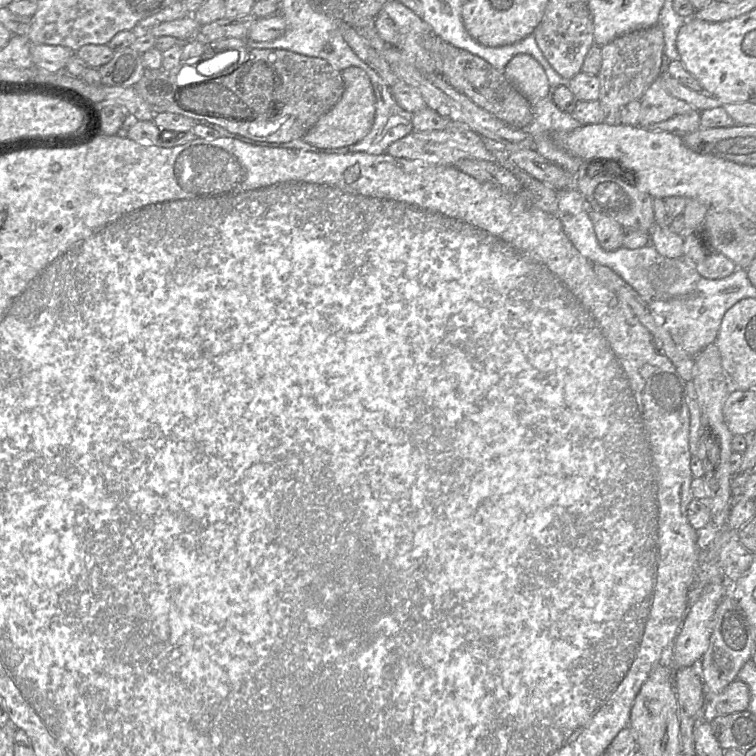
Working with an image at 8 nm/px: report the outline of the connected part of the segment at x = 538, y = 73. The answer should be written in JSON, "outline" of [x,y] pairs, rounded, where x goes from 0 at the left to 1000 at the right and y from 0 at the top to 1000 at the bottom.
{"outline":[[[698,71],[681,73],[667,90],[672,106],[708,139],[729,127],[729,114],[716,85]]]}

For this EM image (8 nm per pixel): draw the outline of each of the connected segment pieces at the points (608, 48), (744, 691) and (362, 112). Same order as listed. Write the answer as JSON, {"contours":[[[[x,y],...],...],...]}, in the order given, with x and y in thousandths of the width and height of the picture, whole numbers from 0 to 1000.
{"contours":[[[[873,32],[821,46],[795,62],[796,85],[791,97],[794,107],[791,134],[799,148],[799,163],[821,164],[821,143],[836,134],[847,134],[854,119],[876,98],[878,71],[878,45]]],[[[972,898],[952,918],[939,921],[935,935],[940,946],[962,946],[989,938],[992,914],[987,903]]],[[[464,87],[452,94],[455,122],[448,134],[431,148],[399,183],[421,196],[450,196],[467,192],[489,173],[496,155],[496,124],[485,97]]]]}

